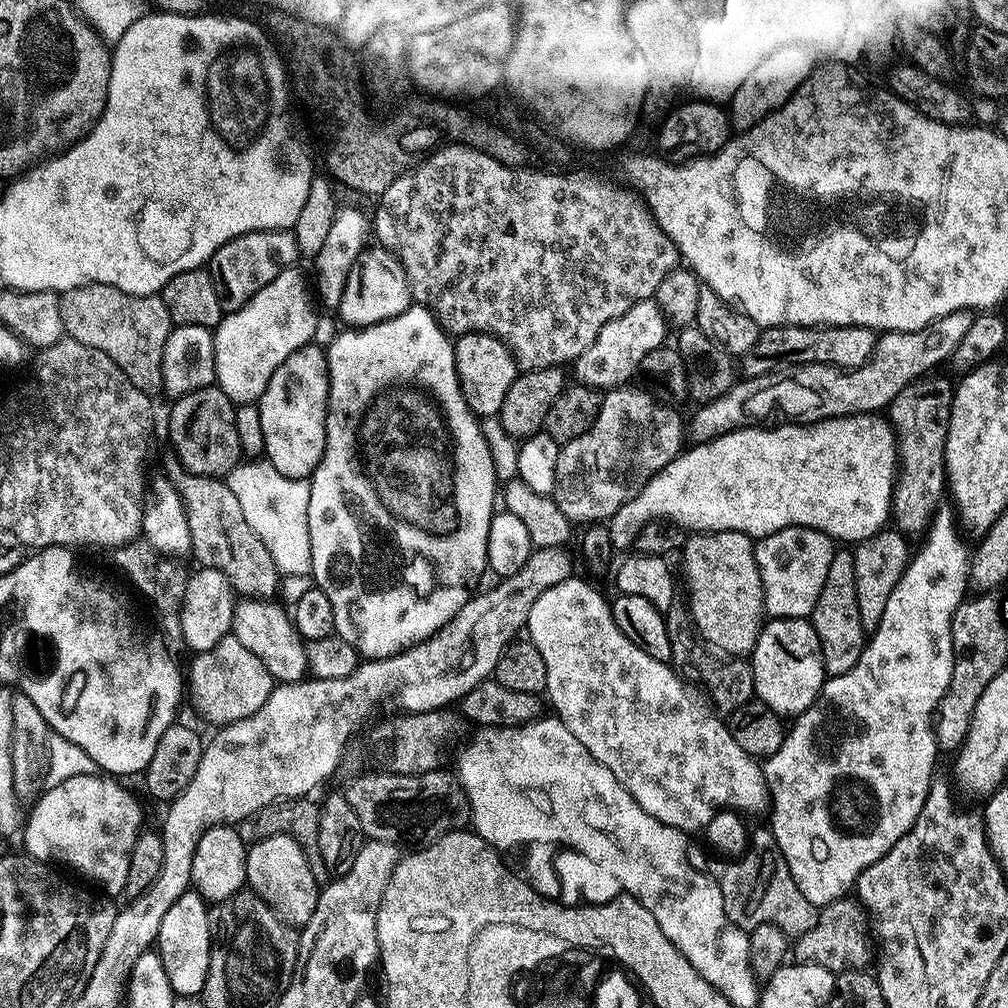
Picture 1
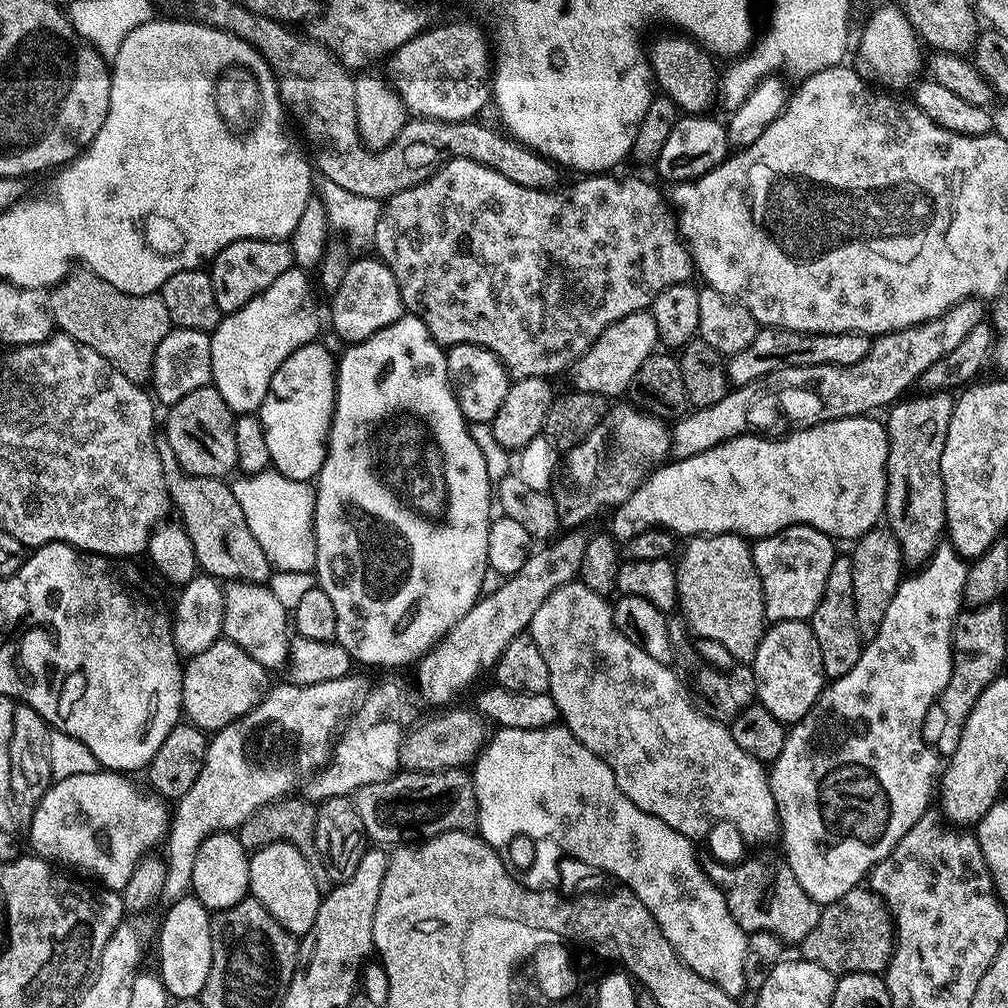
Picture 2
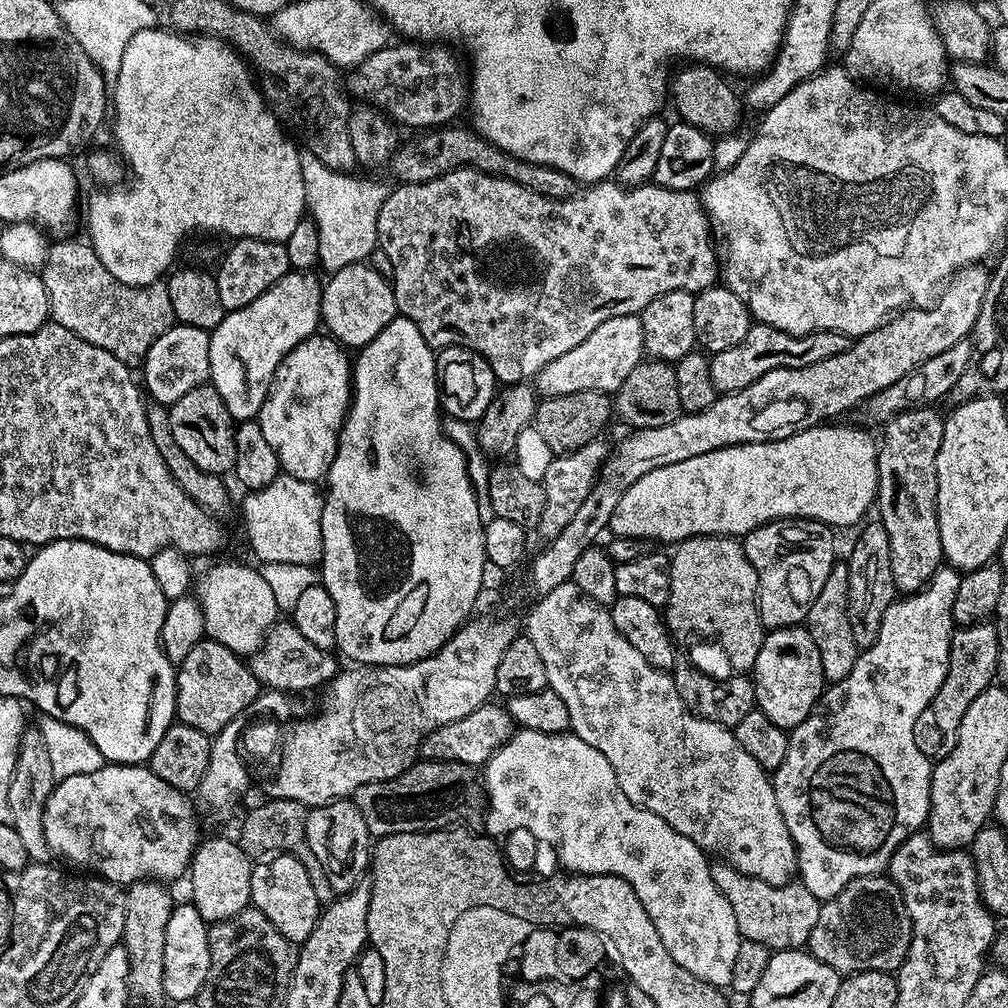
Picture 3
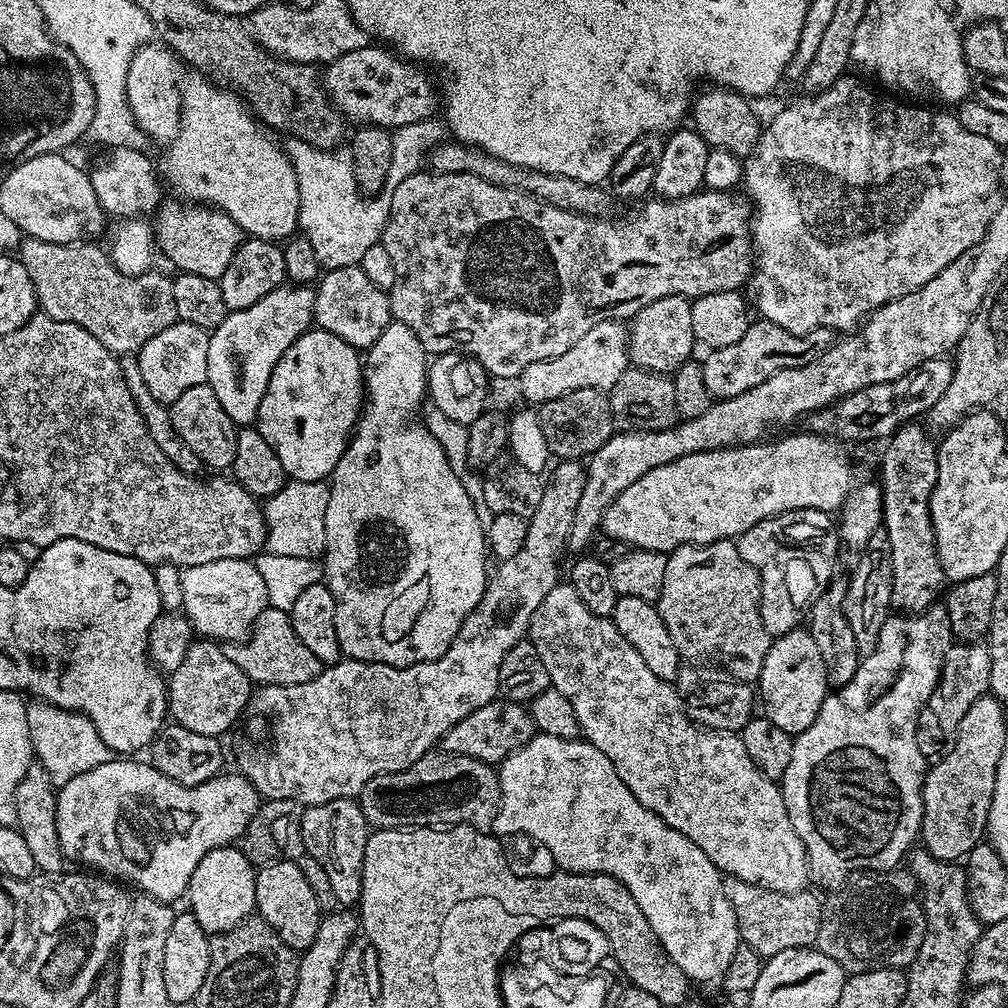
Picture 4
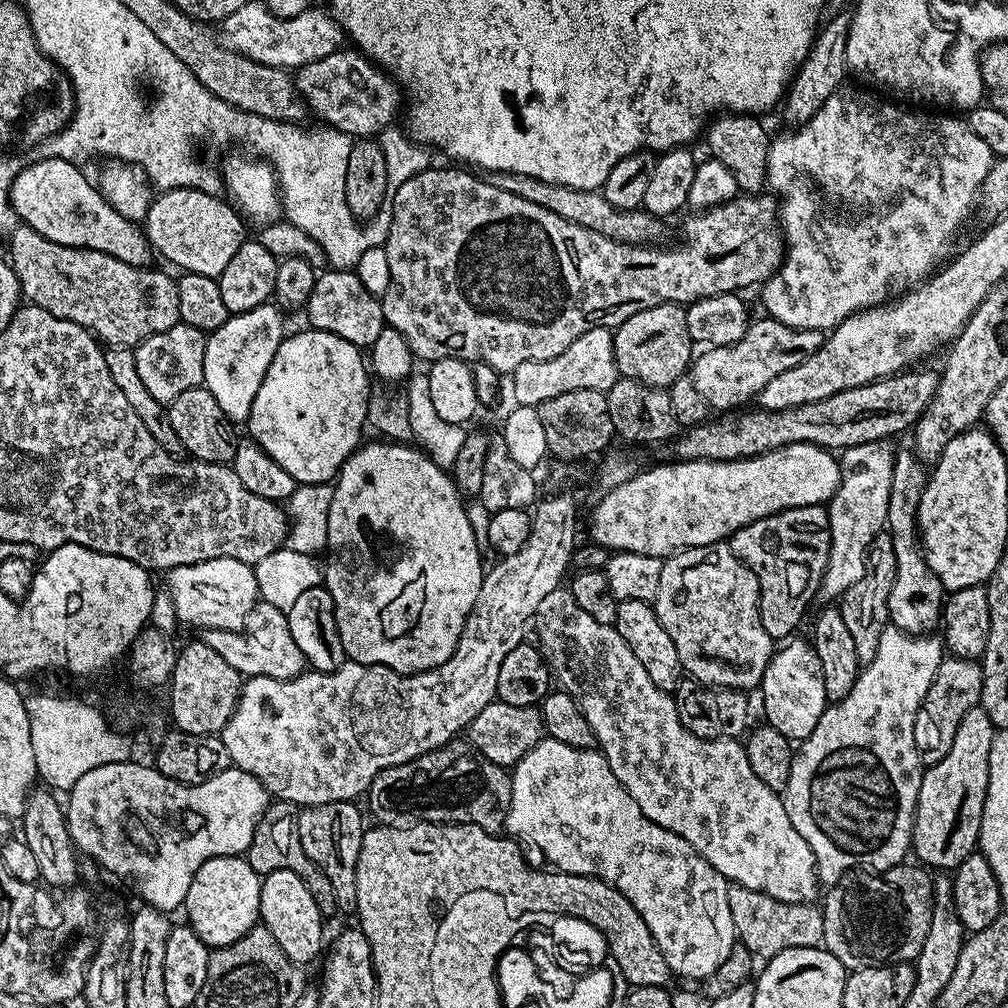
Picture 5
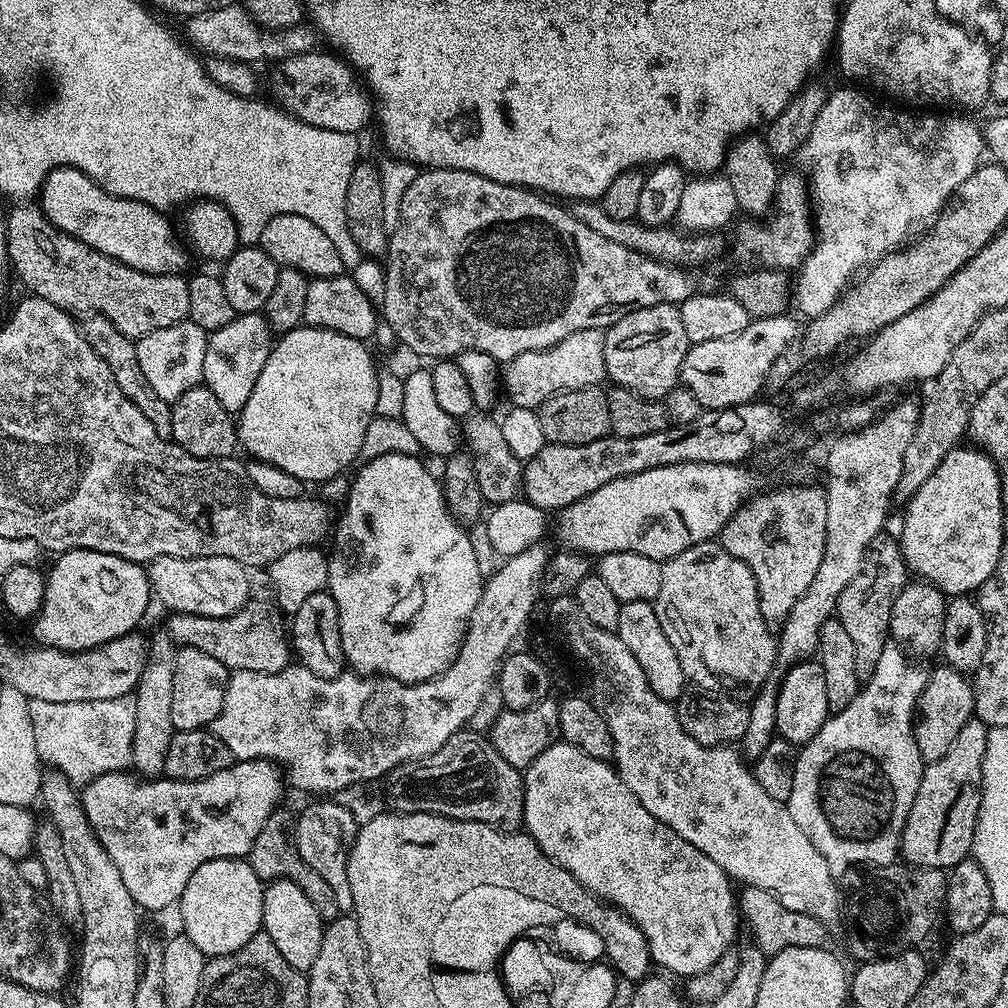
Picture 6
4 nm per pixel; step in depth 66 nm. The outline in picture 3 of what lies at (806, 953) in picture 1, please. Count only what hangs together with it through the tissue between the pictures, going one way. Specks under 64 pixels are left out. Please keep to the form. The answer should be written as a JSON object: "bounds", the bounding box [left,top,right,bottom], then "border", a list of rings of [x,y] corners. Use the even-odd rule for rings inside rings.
{"bounds":[806,875,912,974],"border":[[[887,875],[859,876],[849,882],[834,898],[820,905],[818,922],[810,930],[806,945],[818,962],[830,966],[835,972],[851,974],[853,972],[890,972],[895,973],[902,966],[912,941],[912,923],[904,905],[904,899],[895,884]]]}

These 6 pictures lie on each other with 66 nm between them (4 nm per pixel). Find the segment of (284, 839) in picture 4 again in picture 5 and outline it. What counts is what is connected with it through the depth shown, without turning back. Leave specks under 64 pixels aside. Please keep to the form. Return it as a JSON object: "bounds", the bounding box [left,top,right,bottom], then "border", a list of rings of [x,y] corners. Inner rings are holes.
{"bounds":[246,800,337,918],"border":[[[276,800],[269,803],[268,809],[262,814],[262,822],[258,822],[258,830],[254,830],[254,840],[250,842],[246,859],[255,872],[267,874],[274,870],[294,870],[302,882],[306,882],[306,890],[314,894],[314,902],[318,902],[318,910],[326,918],[337,915],[334,902],[334,889],[330,887],[330,881],[310,858],[306,858],[306,850],[302,850],[302,838],[298,838],[298,818],[300,812],[297,805]]]}

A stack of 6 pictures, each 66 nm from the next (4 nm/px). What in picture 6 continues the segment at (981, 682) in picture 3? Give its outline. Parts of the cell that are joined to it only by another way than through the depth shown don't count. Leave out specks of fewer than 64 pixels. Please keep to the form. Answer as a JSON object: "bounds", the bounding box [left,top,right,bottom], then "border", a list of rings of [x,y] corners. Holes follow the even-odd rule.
{"bounds":[912,663,976,762],"border":[[[941,663],[939,667],[928,672],[928,680],[916,700],[912,726],[914,742],[918,742],[918,754],[925,762],[942,758],[942,754],[950,750],[954,737],[960,733],[962,726],[966,726],[968,720],[973,719],[976,711],[973,681],[965,673],[951,668],[949,664]]]}

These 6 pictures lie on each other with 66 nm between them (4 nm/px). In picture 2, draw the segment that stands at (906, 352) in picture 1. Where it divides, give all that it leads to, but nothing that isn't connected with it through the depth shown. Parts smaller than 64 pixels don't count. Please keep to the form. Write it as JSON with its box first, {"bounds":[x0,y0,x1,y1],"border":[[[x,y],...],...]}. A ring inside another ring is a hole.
{"bounds":[671,298,986,460],"border":[[[976,298],[959,300],[938,318],[927,320],[924,324],[913,324],[911,328],[903,328],[897,332],[885,332],[883,336],[872,340],[870,350],[860,362],[848,366],[807,364],[797,368],[779,368],[754,382],[733,387],[722,398],[722,402],[714,402],[714,406],[689,411],[671,425],[671,455],[675,459],[685,460],[694,454],[702,454],[714,446],[725,444],[735,436],[763,434],[772,438],[785,430],[809,428],[827,420],[841,420],[847,416],[872,414],[875,413],[875,408],[887,409],[907,393],[904,391],[911,384],[913,387],[917,383],[926,366],[934,366],[938,358],[950,354],[950,350],[954,350],[954,346],[958,346],[958,342],[962,342],[962,338],[966,338],[966,334],[970,334],[970,330],[974,330],[974,326],[978,326],[985,319],[986,308],[980,304],[983,303]]]}

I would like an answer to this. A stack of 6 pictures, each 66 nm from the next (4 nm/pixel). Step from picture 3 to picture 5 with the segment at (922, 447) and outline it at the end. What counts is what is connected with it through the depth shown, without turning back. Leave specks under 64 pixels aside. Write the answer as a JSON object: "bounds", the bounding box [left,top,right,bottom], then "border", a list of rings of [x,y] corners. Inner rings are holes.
{"bounds":[886,451,946,636],"border":[[[897,451],[894,458],[894,478],[890,482],[890,506],[888,507],[888,523],[886,531],[892,535],[894,542],[894,562],[896,577],[894,586],[890,586],[888,599],[888,619],[891,627],[922,636],[933,631],[932,628],[941,623],[946,593],[942,582],[938,582],[938,574],[930,570],[920,547],[920,529],[916,527],[918,502],[922,498],[922,490],[928,481],[929,469],[923,460],[916,457],[915,451]]]}

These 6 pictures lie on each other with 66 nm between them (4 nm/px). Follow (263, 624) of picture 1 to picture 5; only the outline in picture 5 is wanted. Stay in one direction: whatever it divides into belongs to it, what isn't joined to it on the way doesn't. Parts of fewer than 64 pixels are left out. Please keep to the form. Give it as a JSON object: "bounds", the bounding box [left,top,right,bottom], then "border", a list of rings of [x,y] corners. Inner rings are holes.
{"bounds":[166,558,260,632],"border":[[[210,558],[206,562],[167,569],[166,589],[174,602],[181,625],[203,630],[239,632],[260,595],[253,565],[238,562],[238,558]]]}

